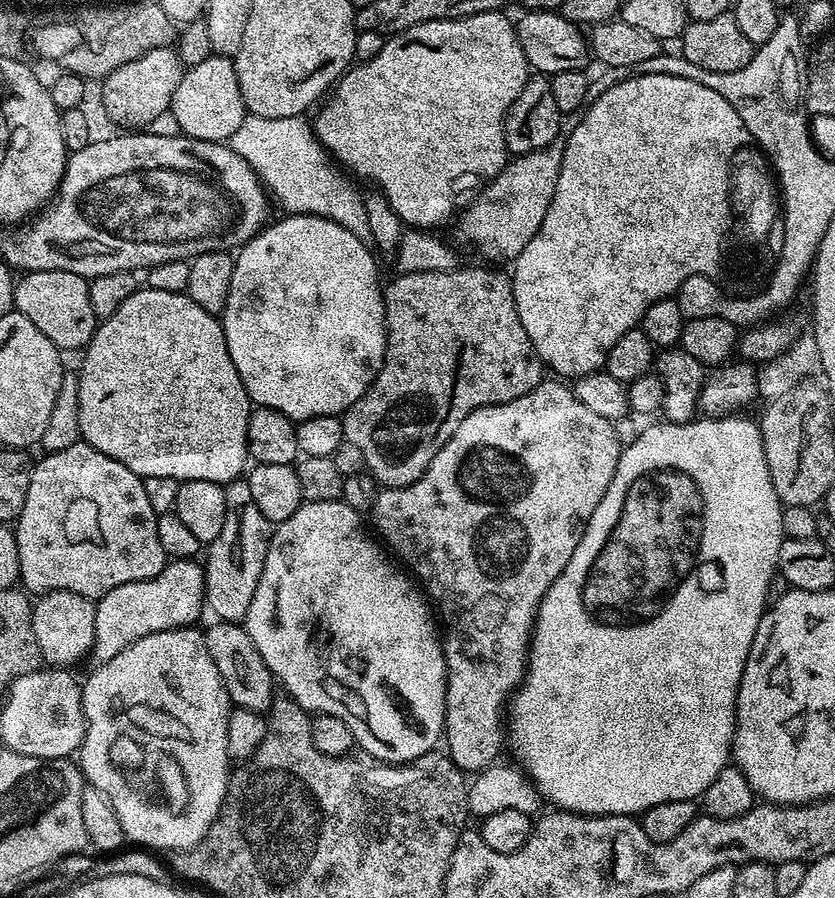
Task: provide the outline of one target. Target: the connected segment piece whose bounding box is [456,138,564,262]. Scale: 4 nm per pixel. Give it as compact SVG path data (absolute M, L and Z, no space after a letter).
M558 138L542 150L509 159L502 171L485 183L475 197L477 200L461 214L456 228L461 242L477 248L488 259L485 261L515 261L516 256L522 254L522 246L526 246L542 226L542 218L546 218L546 210L554 198L554 186L558 186L563 153L564 140Z

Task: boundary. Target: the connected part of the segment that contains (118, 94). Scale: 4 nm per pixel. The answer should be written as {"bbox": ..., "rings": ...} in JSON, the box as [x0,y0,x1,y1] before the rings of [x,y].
{"bbox":[102,46,186,130],"rings":[[[172,46],[150,50],[142,54],[142,58],[134,58],[134,62],[118,66],[118,70],[102,81],[104,108],[109,118],[116,124],[126,124],[130,130],[150,126],[154,118],[171,109],[174,90],[178,90],[178,82],[182,82],[185,71],[186,65]]]}

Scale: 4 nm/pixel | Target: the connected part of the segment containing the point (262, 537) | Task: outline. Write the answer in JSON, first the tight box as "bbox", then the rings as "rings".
{"bbox":[203,479,273,621],"rings":[[[247,479],[232,481],[224,489],[226,494],[226,523],[222,525],[222,534],[207,545],[208,561],[203,561],[204,598],[207,611],[213,612],[216,620],[243,621],[250,602],[254,599],[254,590],[258,590],[258,578],[262,578],[262,566],[266,562],[268,543],[272,541],[273,525],[262,518],[254,497],[250,495]]]}

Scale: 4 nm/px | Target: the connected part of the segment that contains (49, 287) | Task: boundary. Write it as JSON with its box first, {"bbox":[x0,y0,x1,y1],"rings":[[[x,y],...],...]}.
{"bbox":[12,270,98,353],"rings":[[[66,270],[25,272],[15,281],[12,302],[15,311],[30,318],[30,322],[34,322],[34,326],[38,326],[38,330],[42,330],[42,334],[46,334],[46,338],[65,353],[75,348],[87,348],[96,333],[98,321],[94,306],[90,306],[88,280],[78,274],[70,274]]]}

